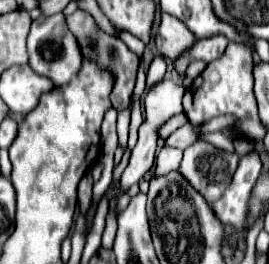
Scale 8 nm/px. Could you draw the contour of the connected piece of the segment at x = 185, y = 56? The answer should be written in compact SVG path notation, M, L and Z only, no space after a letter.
M214 35L214 37L208 37L208 39L198 39L192 47L188 47L186 51L182 51L176 61L174 61L174 67L176 71L184 77L186 75L186 69L192 61L214 61L218 59L224 49L228 45L228 39L224 35Z

